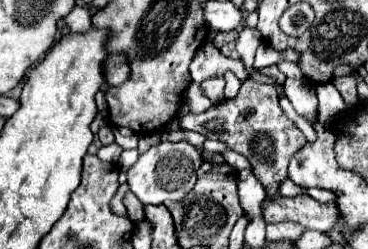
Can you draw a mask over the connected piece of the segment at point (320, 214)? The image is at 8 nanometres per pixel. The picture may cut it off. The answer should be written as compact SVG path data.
M307 194L301 196L271 196L263 202L263 218L267 224L275 222L297 222L303 228L329 232L337 222L337 206L321 204Z

